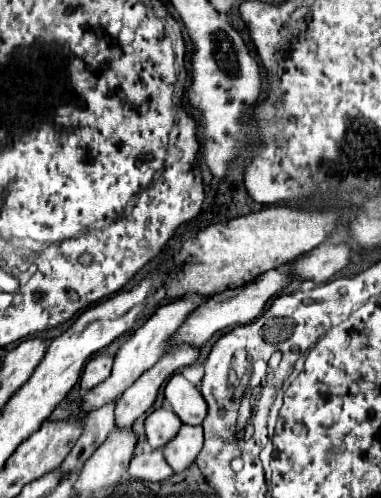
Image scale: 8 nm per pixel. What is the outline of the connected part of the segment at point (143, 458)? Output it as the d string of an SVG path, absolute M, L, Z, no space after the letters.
M152 450L132 456L128 472L132 478L140 478L148 482L162 482L174 474L174 470L164 460L162 450Z

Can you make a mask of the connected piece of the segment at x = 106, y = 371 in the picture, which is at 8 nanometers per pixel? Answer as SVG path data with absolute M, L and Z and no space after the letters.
M96 354L84 368L84 374L80 378L80 388L82 390L90 390L94 386L98 386L102 380L106 380L112 372L112 356L106 354Z

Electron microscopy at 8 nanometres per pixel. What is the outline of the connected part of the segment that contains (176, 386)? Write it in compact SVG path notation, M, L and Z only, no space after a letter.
M180 372L168 380L164 396L184 424L196 426L202 424L202 420L206 418L208 408L200 390L194 384L190 384Z

